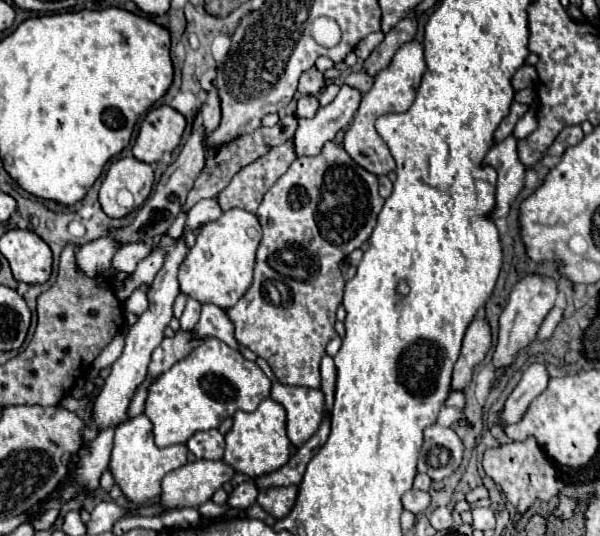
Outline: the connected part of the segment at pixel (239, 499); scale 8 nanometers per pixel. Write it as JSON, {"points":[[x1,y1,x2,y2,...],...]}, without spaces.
{"points":[[243,481,229,493,229,499,225,505,231,509,247,509,249,505,255,503,255,497,257,497,255,485,251,485,249,481]]}

